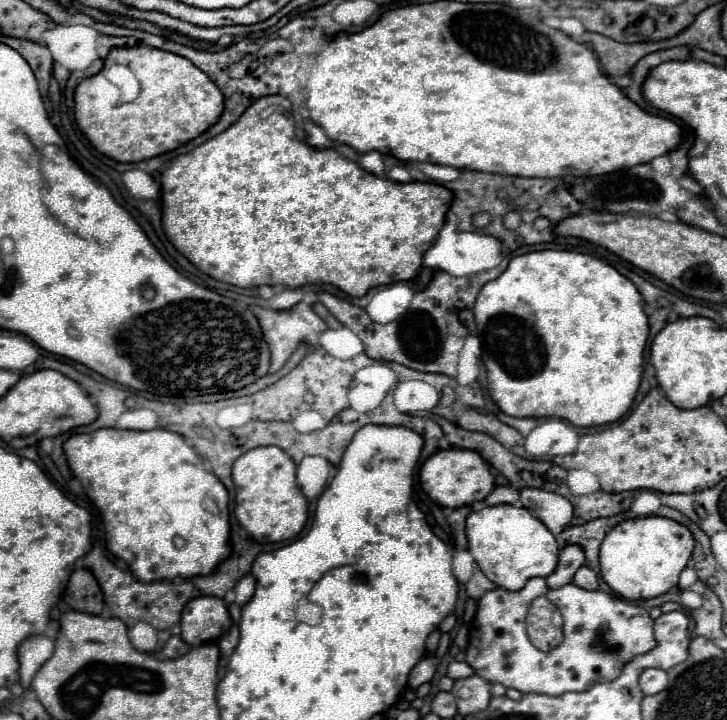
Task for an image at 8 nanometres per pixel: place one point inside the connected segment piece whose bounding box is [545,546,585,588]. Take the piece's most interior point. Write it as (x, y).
(571, 559)

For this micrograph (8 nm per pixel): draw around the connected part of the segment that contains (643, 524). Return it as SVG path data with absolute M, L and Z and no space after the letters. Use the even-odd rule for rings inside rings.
M645 516L619 522L601 542L601 576L609 588L627 598L655 598L677 586L681 570L693 552L691 532L671 518Z

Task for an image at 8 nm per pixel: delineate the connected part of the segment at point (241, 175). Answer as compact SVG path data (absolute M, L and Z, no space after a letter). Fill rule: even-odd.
M263 96L255 100L241 116L237 122L233 122L225 132L209 138L195 150L187 154L179 154L177 158L171 160L167 170L161 172L161 222L163 222L163 232L171 240L171 244L201 272L209 274L215 280L241 286L241 288L257 288L257 286L269 285L289 286L297 288L303 284L333 284L347 292L349 296L365 296L365 292L373 286L379 284L391 284L391 282L401 282L401 280L411 280L415 278L417 270L421 268L421 258L423 252L433 244L437 238L443 222L445 222L445 212L447 204L451 204L453 194L435 182L407 182L399 184L389 178L379 178L371 172L361 170L357 163L341 156L337 150L327 148L327 150L315 150L309 144L297 140L293 136L293 120L287 116L287 110L291 108L291 102L283 96Z

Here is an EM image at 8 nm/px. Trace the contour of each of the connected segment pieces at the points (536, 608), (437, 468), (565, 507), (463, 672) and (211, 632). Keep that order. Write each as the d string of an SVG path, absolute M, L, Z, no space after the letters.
M547 598L531 602L527 614L527 634L535 646L541 646L541 650L551 650L563 640L561 612Z
M463 448L437 450L421 466L419 482L431 500L435 500L441 506L449 506L449 508L459 508L459 506L467 506L473 502L481 502L495 488L493 476L489 472L489 464L477 452L463 450Z
M521 488L519 502L539 520L543 520L543 524L553 534L559 534L571 522L573 516L573 508L567 498L541 488Z
M451 662L449 664L449 670L447 670L447 676L453 678L453 680L459 680L459 678L467 678L467 676L473 676L473 668L467 664L467 662Z
M199 596L185 604L181 614L181 638L189 646L215 642L231 626L227 606L221 598Z

